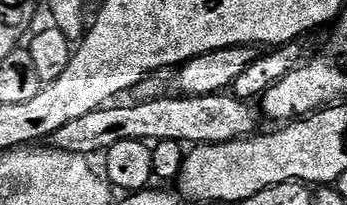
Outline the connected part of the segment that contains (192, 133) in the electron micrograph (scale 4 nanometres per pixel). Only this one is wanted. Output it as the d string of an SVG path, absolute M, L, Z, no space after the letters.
M226 92L210 93L204 97L174 96L159 95L154 99L140 100L140 105L112 104L97 111L89 111L89 115L81 115L81 119L65 123L65 127L49 138L50 144L68 153L103 155L109 147L113 147L113 143L121 143L125 139L148 143L191 141L192 146L197 146L236 141L239 137L250 137L256 132L255 113L246 100L239 100Z

